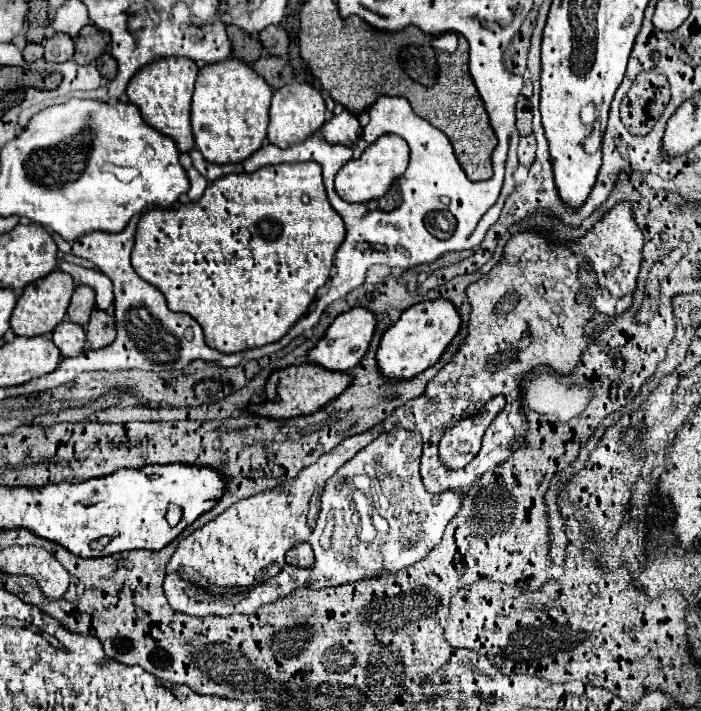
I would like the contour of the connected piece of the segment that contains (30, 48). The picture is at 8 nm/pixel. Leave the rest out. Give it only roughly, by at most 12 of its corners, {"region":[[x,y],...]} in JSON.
{"region":[[28,44],[24,48],[24,60],[36,62],[44,58],[40,44]]}

